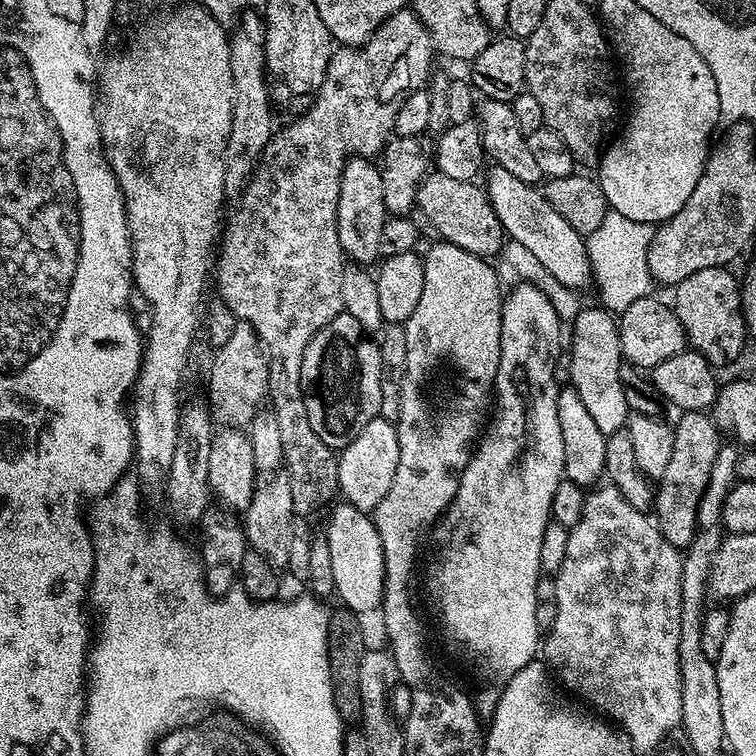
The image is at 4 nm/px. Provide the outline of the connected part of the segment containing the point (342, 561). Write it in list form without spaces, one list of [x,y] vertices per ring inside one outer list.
[[[347,502],[341,504],[332,514],[325,536],[330,542],[330,560],[333,563],[335,591],[340,594],[340,602],[357,614],[375,611],[384,598],[385,554],[382,553],[382,542],[378,536],[375,521],[367,514]]]

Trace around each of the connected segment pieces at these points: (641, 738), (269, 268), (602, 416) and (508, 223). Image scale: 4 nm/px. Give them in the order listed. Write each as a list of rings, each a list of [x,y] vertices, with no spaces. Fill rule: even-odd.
[[[600,486],[587,493],[578,526],[568,530],[566,558],[554,579],[556,617],[554,626],[547,629],[542,640],[543,659],[558,680],[560,675],[559,683],[569,693],[577,692],[581,701],[589,700],[584,702],[619,725],[637,753],[651,753],[671,733],[668,732],[671,728],[680,728],[682,670],[678,666],[678,634],[682,618],[681,549],[666,542],[648,512],[634,510],[634,506],[630,506],[616,488]]]
[[[411,7],[398,10],[390,19],[384,20],[379,28],[373,32],[372,37],[359,46],[340,46],[333,51],[330,58],[330,66],[326,72],[326,78],[322,82],[322,86],[314,93],[312,105],[308,108],[305,116],[297,118],[293,124],[288,124],[284,129],[277,131],[273,135],[272,140],[266,146],[266,150],[260,156],[260,162],[256,165],[256,170],[252,174],[252,179],[248,185],[244,187],[244,192],[238,198],[240,204],[236,208],[236,213],[232,216],[232,221],[227,221],[226,231],[223,237],[227,238],[228,244],[232,244],[232,248],[236,248],[236,260],[240,260],[240,264],[232,264],[232,272],[236,272],[236,280],[232,280],[232,284],[240,284],[240,288],[232,288],[232,296],[228,296],[228,301],[224,304],[230,306],[230,310],[236,315],[237,321],[251,325],[258,334],[260,344],[264,348],[264,355],[268,358],[268,399],[267,403],[272,409],[274,418],[278,418],[278,427],[282,434],[282,446],[284,447],[284,461],[290,482],[290,494],[294,494],[294,506],[297,513],[316,512],[323,504],[328,504],[332,499],[337,499],[340,491],[340,483],[338,482],[338,456],[330,446],[326,446],[326,442],[322,442],[322,438],[318,438],[318,434],[314,434],[314,426],[310,426],[310,418],[306,414],[306,381],[302,374],[302,358],[306,354],[306,346],[310,346],[312,339],[321,332],[324,327],[339,316],[344,304],[342,300],[342,274],[346,265],[346,257],[342,246],[339,244],[338,236],[338,196],[339,182],[342,178],[343,166],[352,156],[364,156],[376,158],[383,153],[384,145],[388,143],[393,135],[396,127],[396,115],[398,114],[398,106],[402,106],[402,102],[411,92],[419,92],[427,85],[429,77],[434,72],[432,66],[432,56],[434,57],[434,49],[432,47],[432,36],[426,30],[424,23],[417,18],[415,11]]]
[[[584,306],[572,326],[573,344],[570,349],[570,387],[578,390],[586,410],[594,418],[598,430],[604,436],[621,431],[627,425],[630,411],[623,393],[619,368],[622,363],[620,351],[620,326],[615,315],[611,316],[604,306]]]
[[[497,166],[489,168],[486,193],[507,239],[526,246],[542,262],[549,277],[562,282],[563,286],[583,290],[587,284],[591,285],[592,263],[585,237],[580,236],[578,230],[574,230],[574,226],[570,226],[570,222],[566,222],[566,218],[562,218],[562,214],[554,210],[554,206],[550,206],[539,187],[522,182],[510,174],[509,170]]]

